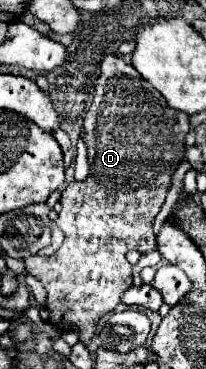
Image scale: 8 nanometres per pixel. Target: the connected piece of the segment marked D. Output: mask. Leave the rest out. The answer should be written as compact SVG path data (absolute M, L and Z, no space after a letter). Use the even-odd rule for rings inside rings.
M107 56L101 62L101 76L97 78L93 104L81 134L87 144L89 174L83 182L71 182L61 194L63 210L55 222L65 240L53 256L35 254L25 258L27 272L47 290L49 322L61 332L77 332L79 342L85 346L89 346L99 320L107 312L113 312L121 302L121 294L133 286L133 266L127 262L125 254L129 250L141 254L155 250L155 234L151 226L165 202L171 176L185 156L185 136L189 130L189 116L169 108L165 98L131 64L125 64L119 56Z

